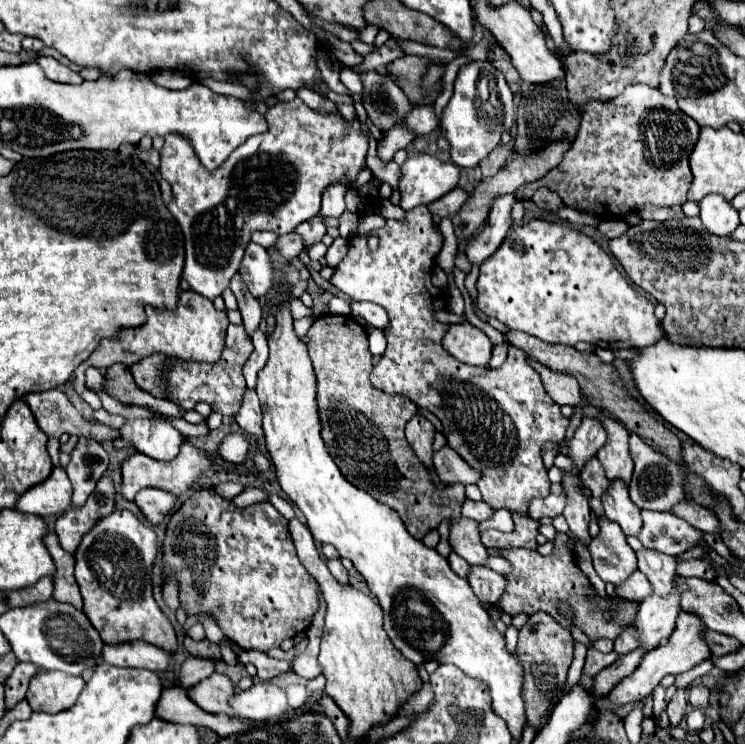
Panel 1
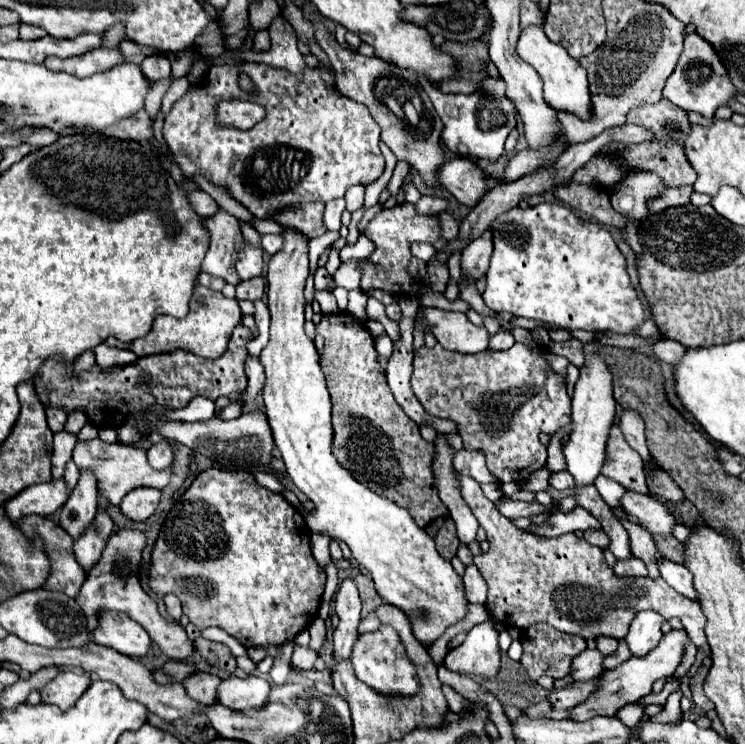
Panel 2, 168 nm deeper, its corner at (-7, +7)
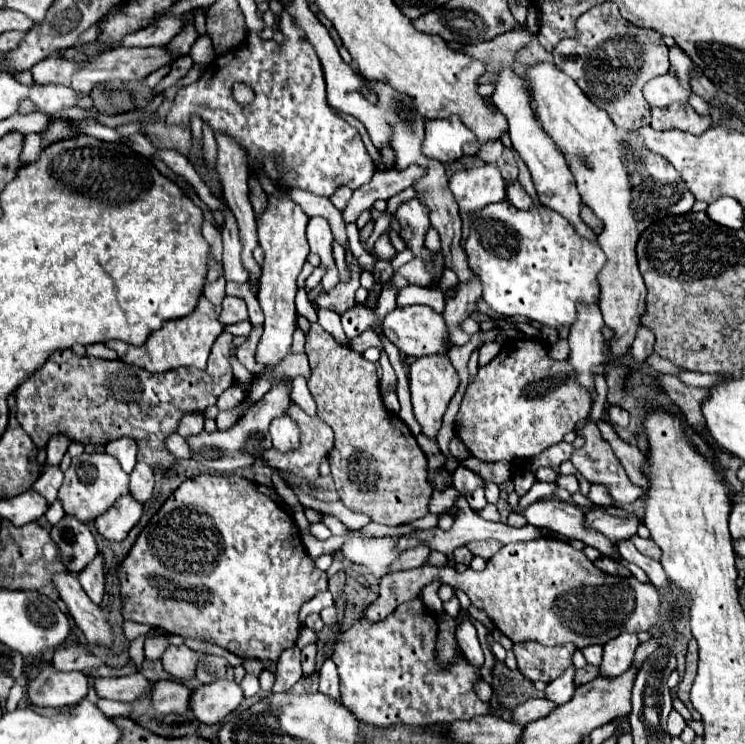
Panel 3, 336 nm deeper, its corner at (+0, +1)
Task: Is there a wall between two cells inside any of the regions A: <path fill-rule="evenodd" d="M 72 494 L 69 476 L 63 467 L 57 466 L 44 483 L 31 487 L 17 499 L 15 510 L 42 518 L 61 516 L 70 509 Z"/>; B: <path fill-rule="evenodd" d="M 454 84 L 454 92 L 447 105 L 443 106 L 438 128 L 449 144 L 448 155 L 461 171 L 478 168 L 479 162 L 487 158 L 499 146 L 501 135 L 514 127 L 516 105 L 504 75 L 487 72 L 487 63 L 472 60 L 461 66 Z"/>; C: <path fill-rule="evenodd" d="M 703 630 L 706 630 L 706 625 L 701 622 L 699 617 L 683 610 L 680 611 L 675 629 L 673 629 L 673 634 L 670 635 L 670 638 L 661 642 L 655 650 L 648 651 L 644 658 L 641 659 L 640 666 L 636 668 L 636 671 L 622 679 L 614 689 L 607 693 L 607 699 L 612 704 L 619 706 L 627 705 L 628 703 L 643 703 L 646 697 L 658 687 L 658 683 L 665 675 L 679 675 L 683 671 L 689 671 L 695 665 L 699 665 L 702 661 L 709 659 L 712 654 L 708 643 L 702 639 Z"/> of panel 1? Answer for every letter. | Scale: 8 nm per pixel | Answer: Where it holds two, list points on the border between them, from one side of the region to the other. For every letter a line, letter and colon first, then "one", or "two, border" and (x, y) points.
A: one
B: one
C: one

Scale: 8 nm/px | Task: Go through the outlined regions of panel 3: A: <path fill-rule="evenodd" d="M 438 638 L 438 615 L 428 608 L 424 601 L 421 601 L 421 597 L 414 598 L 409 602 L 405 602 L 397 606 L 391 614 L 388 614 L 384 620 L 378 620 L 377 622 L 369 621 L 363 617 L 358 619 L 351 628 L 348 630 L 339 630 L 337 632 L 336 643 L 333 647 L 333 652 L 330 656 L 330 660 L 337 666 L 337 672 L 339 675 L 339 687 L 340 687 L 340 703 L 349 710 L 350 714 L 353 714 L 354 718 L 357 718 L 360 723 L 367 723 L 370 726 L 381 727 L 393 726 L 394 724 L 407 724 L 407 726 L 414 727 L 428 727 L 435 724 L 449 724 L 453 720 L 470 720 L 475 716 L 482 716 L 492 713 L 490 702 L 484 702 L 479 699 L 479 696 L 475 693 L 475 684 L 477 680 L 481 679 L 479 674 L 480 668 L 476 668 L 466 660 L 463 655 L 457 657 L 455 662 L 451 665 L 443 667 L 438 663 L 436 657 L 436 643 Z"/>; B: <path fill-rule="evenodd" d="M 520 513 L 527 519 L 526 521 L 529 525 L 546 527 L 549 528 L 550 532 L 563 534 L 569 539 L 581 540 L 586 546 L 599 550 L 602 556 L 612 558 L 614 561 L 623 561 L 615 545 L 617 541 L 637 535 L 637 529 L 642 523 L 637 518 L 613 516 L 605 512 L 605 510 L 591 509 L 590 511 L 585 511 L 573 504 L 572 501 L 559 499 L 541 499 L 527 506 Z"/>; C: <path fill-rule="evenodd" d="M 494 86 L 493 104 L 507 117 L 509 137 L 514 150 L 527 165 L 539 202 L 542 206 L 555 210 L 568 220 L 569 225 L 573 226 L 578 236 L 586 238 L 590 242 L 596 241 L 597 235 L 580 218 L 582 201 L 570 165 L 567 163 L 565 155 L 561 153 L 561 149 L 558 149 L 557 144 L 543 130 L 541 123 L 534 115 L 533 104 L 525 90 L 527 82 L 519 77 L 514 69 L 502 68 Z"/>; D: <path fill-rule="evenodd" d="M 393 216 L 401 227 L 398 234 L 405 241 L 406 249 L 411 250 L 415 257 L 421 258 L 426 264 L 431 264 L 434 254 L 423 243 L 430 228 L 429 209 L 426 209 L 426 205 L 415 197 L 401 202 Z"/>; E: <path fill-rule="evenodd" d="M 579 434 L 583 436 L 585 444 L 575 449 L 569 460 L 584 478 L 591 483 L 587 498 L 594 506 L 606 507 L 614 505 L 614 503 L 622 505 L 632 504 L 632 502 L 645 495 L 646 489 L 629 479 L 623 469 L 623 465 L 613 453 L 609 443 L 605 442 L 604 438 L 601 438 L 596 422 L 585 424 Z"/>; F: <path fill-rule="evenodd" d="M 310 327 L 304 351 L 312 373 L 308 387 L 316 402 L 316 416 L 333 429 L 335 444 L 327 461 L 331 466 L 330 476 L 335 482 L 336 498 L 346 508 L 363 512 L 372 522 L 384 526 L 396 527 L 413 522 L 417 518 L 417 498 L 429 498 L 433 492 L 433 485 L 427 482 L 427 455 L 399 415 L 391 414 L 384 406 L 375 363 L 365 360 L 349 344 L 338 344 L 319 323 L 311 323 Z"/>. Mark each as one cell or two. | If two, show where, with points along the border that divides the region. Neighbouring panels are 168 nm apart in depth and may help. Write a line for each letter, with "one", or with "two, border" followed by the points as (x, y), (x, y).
A: one
B: two, border (586, 511), (584, 522), (600, 531), (614, 544)
C: one
D: one
E: two, border (591, 483), (600, 483), (614, 502)
F: one

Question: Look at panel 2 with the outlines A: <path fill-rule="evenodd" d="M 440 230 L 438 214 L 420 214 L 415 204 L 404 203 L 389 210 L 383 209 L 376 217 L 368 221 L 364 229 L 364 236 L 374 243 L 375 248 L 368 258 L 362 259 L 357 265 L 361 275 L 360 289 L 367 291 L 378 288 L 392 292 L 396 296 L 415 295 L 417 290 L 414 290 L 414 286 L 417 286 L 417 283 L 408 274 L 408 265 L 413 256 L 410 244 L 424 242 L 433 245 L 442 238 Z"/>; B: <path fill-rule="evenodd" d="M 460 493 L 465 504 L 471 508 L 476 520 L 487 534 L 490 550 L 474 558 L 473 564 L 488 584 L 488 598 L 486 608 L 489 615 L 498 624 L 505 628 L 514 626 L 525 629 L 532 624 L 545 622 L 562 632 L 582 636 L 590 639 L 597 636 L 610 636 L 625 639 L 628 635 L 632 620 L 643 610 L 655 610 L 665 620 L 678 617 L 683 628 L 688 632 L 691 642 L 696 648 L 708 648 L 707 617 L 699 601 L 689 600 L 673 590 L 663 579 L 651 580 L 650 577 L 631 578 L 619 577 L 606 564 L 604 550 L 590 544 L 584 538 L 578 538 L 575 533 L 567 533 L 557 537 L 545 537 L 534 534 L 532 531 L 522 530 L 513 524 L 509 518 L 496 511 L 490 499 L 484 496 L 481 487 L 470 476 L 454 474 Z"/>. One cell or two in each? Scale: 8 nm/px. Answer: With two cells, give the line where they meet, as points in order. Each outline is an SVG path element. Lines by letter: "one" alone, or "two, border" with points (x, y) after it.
A: one
B: one

